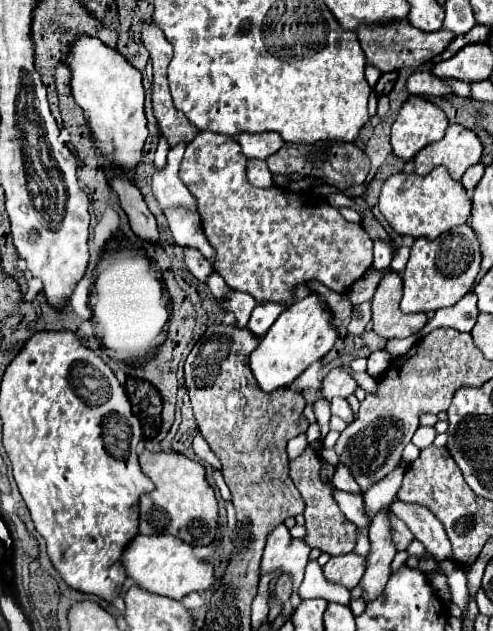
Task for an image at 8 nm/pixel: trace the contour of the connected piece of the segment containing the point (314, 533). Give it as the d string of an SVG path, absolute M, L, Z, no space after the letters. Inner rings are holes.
M307 447L297 459L291 461L291 469L289 475L295 483L295 487L299 489L303 501L305 501L305 527L307 527L307 535L305 535L305 543L309 547L319 547L321 551L329 553L329 555L345 555L351 553L355 547L355 533L357 527L347 521L347 517L341 513L341 509L335 505L333 499L333 487L325 485L319 479L319 455Z

